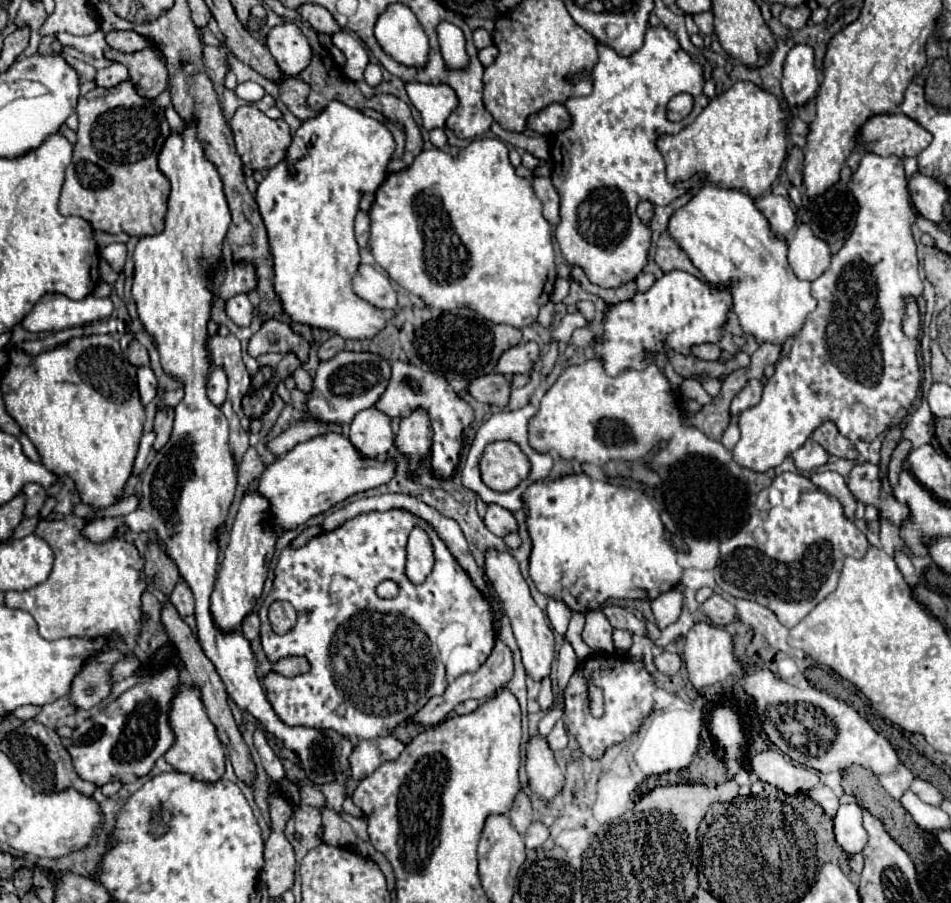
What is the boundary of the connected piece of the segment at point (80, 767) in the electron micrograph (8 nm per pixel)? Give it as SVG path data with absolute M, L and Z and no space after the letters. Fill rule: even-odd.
M167 667L163 673L155 675L151 681L137 683L135 687L127 689L117 701L109 703L99 715L83 721L75 729L75 733L71 737L73 745L67 747L79 777L85 779L85 781L91 781L95 785L105 785L105 783L109 783L113 779L117 779L121 783L131 783L131 781L147 775L151 771L153 763L161 755L165 755L167 749L173 745L173 733L171 733L169 721L167 721L167 713L169 713L169 699L173 699L177 685L179 685L177 669L175 667Z

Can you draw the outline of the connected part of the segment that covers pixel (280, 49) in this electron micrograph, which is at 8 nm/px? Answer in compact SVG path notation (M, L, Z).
M295 23L273 27L267 37L267 49L271 51L279 69L287 75L301 73L311 61L311 47Z

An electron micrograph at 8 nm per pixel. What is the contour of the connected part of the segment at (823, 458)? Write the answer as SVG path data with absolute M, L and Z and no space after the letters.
M807 439L805 445L793 453L795 467L799 471L805 471L805 473L823 467L827 463L827 459L829 459L829 453L819 443L815 443L813 439Z

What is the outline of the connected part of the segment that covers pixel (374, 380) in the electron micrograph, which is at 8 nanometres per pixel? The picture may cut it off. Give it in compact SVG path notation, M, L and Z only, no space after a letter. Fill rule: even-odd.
M339 351L329 361L321 361L317 373L313 377L313 389L307 393L305 401L305 419L349 425L355 413L373 407L385 391L385 377L391 377L391 365L381 355L375 353L355 353L355 351Z

